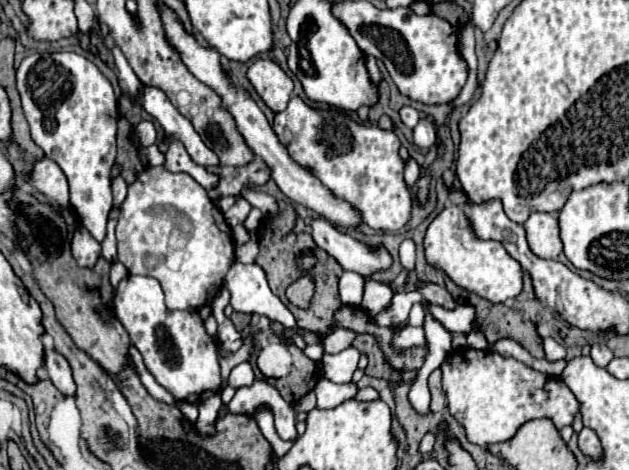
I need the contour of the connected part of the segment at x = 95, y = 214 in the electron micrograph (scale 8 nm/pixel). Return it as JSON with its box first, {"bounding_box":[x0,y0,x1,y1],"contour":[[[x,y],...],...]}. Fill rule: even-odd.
{"bounding_box":[17,52,119,242],"contour":[[[45,52],[29,54],[21,60],[17,90],[31,126],[31,138],[43,148],[47,158],[61,166],[69,180],[71,206],[91,236],[103,242],[107,216],[113,206],[109,178],[117,154],[115,132],[119,120],[117,96],[111,82],[85,56],[75,52]]]}

